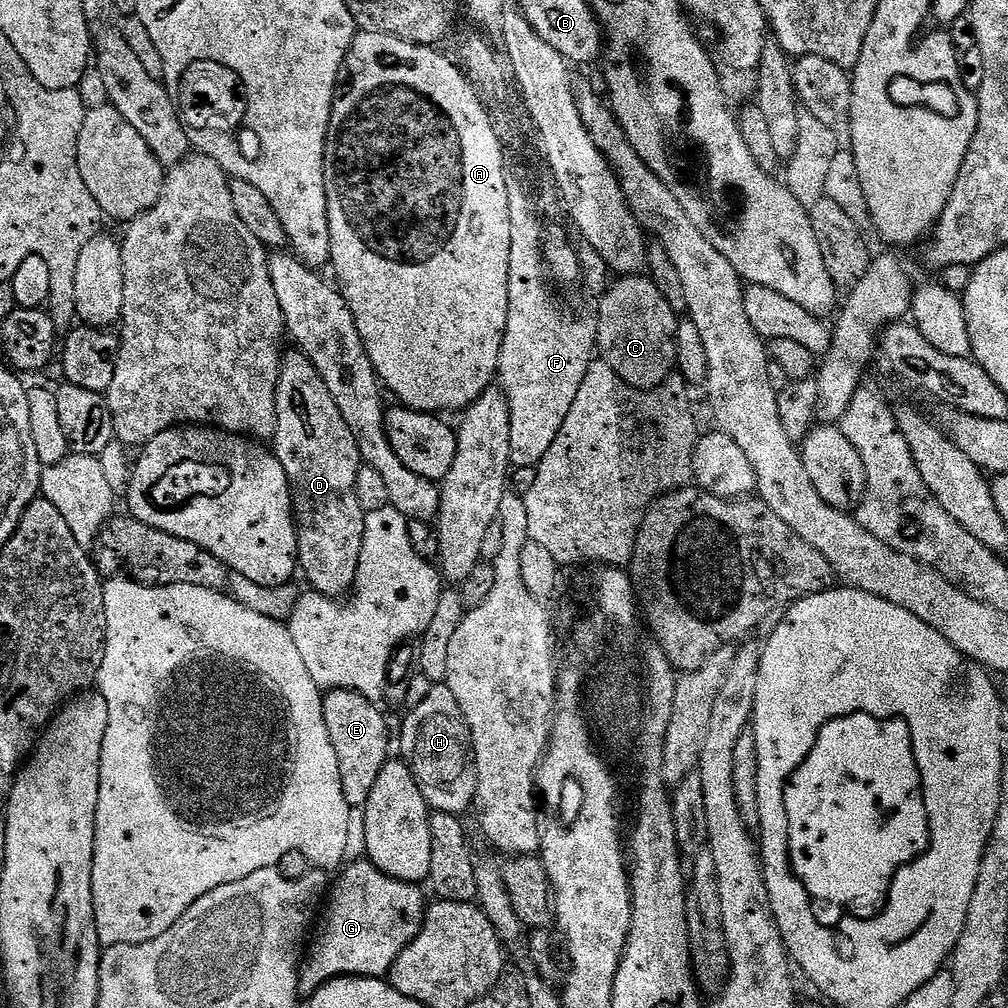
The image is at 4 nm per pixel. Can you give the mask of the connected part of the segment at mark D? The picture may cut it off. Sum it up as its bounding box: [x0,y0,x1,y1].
[274,350,365,598]

